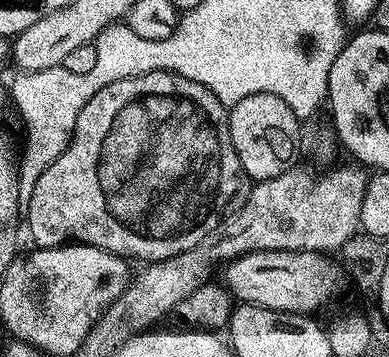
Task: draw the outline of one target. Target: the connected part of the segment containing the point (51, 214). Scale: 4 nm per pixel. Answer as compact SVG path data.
M151 72L110 82L110 86L98 90L98 94L94 94L94 98L90 98L86 106L82 106L82 114L78 114L78 122L74 126L66 150L58 158L54 158L52 165L42 170L42 178L34 182L34 195L30 197L30 210L26 214L26 232L32 235L31 243L37 248L58 248L65 242L93 244L133 261L136 259L144 260L140 262L155 262L182 254L209 239L225 223L229 214L239 212L250 191L250 177L232 145L228 114L229 109L225 108L222 102L218 102L218 98L214 98L214 94L206 90L206 86L190 82L190 78L182 78L173 72Z

